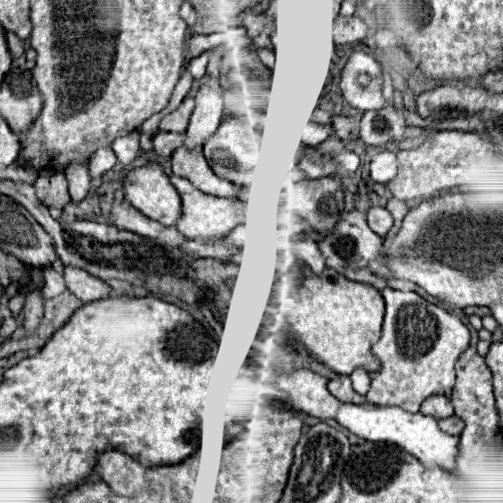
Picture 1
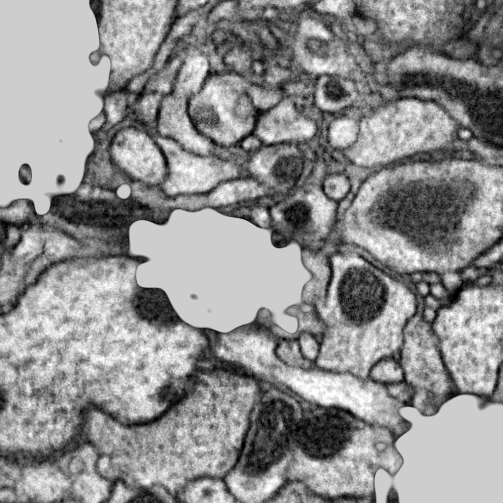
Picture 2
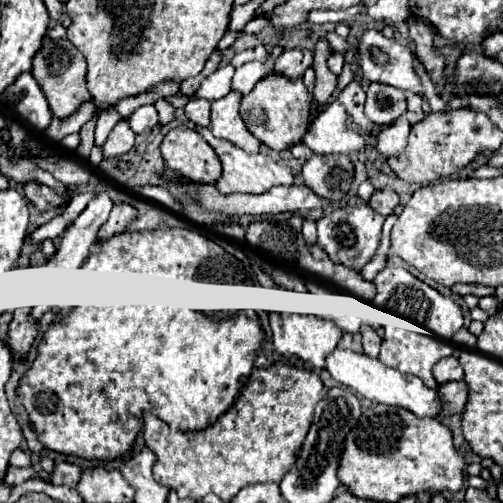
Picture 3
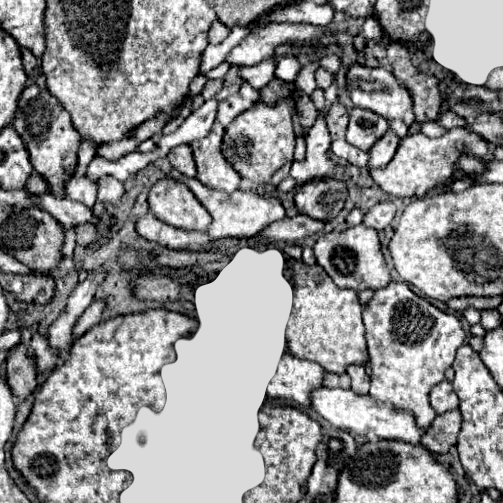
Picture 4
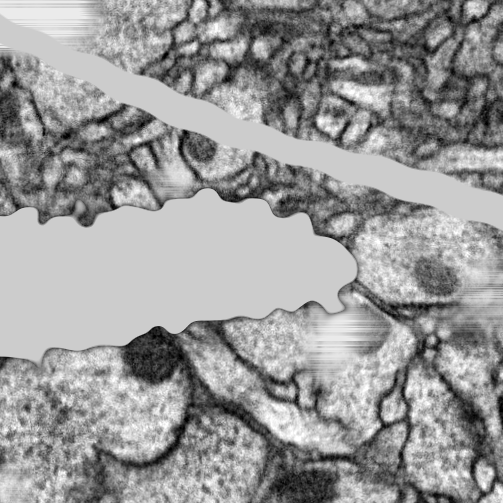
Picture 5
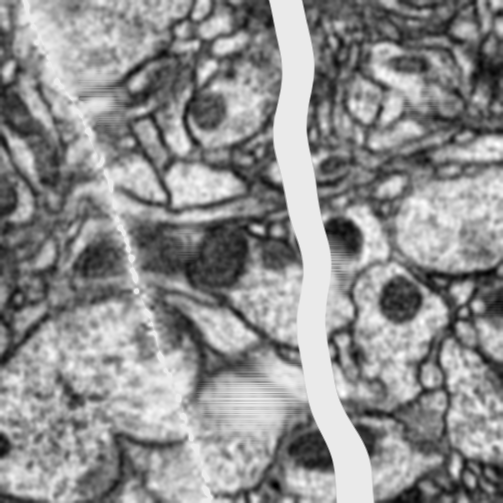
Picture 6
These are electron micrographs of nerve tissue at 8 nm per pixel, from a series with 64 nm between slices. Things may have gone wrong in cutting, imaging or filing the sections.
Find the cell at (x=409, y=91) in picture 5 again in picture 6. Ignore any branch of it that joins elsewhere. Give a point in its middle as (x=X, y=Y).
(x=450, y=106)

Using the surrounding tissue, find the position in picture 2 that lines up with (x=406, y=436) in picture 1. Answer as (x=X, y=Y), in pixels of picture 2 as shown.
(x=357, y=402)

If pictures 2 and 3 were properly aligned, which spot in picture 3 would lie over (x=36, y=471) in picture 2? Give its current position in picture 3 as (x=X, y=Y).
(x=92, y=471)

